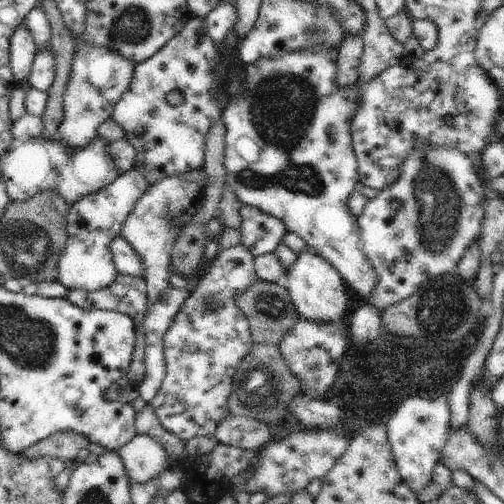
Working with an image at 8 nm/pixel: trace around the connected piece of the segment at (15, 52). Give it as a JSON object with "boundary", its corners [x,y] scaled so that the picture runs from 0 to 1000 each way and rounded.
{"boundary":[[[40,50],[18,83],[20,139],[34,167],[54,161],[62,145],[73,91],[60,58]]]}

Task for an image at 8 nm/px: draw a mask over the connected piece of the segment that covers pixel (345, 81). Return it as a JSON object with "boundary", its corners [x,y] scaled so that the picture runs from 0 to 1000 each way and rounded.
{"boundary":[[[690,69],[673,95],[663,163],[675,175],[698,171],[710,159],[710,131],[714,131],[722,99],[716,69]]]}

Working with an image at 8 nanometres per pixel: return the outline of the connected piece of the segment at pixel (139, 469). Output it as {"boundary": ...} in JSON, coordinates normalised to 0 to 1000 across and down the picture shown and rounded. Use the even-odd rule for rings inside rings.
{"boundary":[[[270,863],[232,893],[258,952],[290,960],[337,927],[337,911],[310,869]]]}

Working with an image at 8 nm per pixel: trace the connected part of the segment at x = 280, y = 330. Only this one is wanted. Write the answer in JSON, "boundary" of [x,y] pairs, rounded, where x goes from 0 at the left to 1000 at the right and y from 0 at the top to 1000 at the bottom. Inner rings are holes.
{"boundary":[[[508,558],[500,565],[500,615],[488,615],[484,627],[500,639],[498,669],[512,683],[540,683],[554,687],[560,671],[579,655],[583,643],[593,633],[585,607],[575,595],[569,571],[562,562],[528,563],[524,558]]]}

